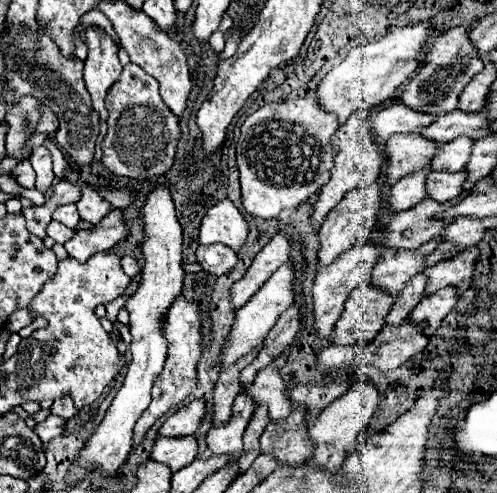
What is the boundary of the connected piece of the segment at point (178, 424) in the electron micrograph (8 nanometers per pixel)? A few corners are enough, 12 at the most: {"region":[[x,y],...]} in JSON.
{"region":[[194,400],[174,412],[160,436],[188,436],[198,430],[206,402]]}

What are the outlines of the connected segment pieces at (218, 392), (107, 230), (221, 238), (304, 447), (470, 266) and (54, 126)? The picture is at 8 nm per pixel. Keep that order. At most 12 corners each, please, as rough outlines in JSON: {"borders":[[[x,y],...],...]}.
{"borders":[[[258,346],[220,368],[214,388],[214,426],[228,422],[240,392],[240,372],[258,356]],[[112,210],[92,230],[76,230],[64,244],[86,262],[114,248],[130,234],[120,210]],[[228,198],[206,212],[200,244],[240,252],[248,224]],[[306,408],[272,420],[260,438],[278,464],[300,464],[314,444]],[[476,246],[424,272],[428,294],[440,288],[472,286],[480,258]],[[44,108],[44,118],[36,132],[52,134],[58,130],[58,116]]]}

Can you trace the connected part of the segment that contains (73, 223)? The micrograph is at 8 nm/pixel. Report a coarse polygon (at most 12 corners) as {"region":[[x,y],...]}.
{"region":[[76,204],[54,210],[52,218],[72,230],[80,224]]}

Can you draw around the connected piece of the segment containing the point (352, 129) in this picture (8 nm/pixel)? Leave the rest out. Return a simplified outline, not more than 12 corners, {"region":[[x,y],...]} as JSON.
{"region":[[356,110],[334,136],[330,182],[314,204],[314,230],[356,186],[374,184],[382,150],[370,110]]}

